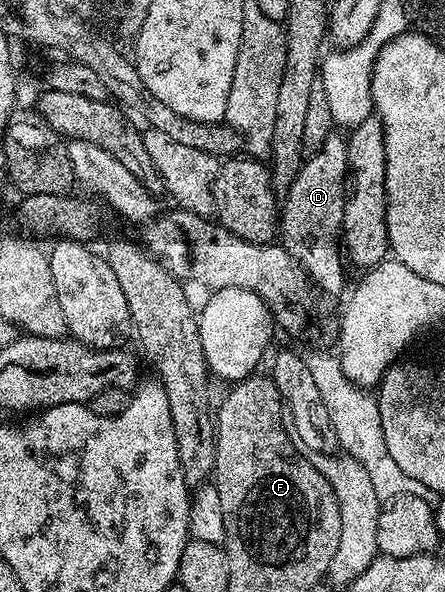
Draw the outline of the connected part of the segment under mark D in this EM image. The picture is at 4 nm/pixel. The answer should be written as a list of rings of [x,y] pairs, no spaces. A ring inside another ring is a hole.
[[[340,134],[329,135],[321,148],[302,162],[291,189],[284,192],[283,206],[279,211],[280,246],[305,270],[310,284],[329,295],[346,290],[346,264],[343,262],[343,247],[339,240],[347,198],[349,145],[346,136]]]

